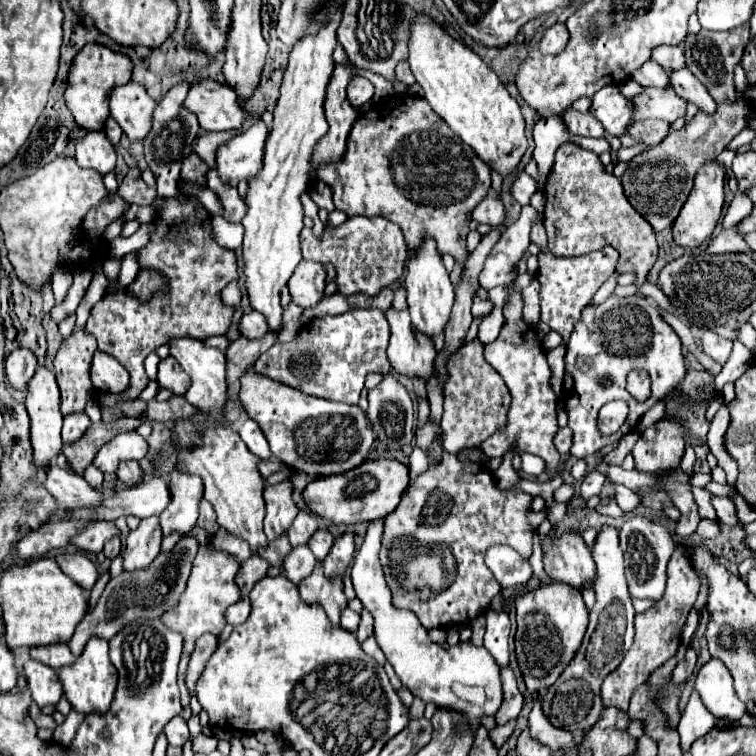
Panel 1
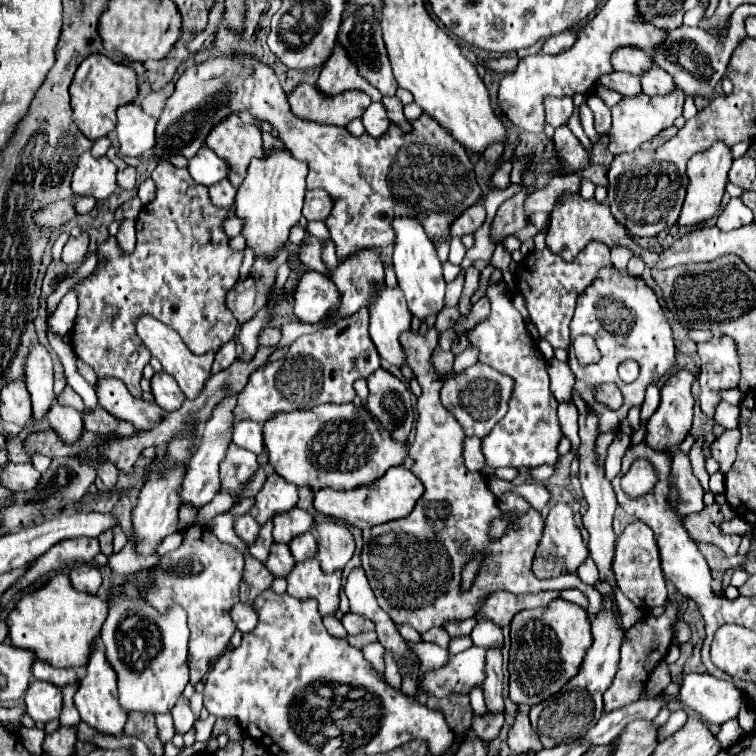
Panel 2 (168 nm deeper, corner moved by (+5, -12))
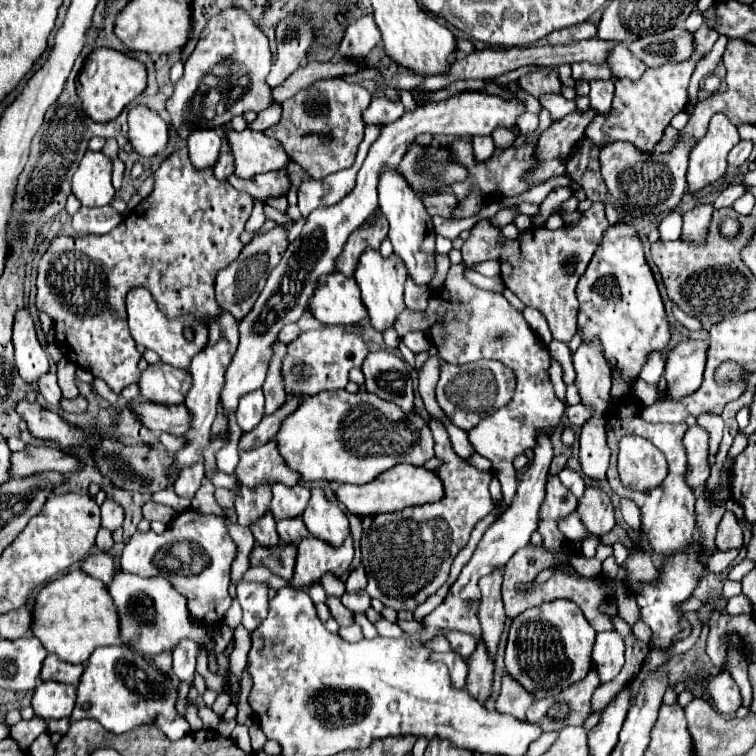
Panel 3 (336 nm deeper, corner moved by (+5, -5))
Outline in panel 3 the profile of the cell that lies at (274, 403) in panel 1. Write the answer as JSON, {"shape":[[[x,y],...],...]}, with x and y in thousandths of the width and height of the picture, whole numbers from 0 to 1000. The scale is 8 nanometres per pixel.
{"shape":[[[456,515],[430,517],[414,525],[406,525],[396,536],[396,541],[374,557],[372,570],[366,573],[366,586],[369,586],[369,599],[374,602],[380,615],[396,623],[403,636],[430,634],[430,636],[478,642],[478,639],[493,636],[496,631],[501,631],[504,623],[512,623],[528,612],[562,615],[570,604],[575,604],[573,575],[567,573],[567,560],[552,544],[533,546],[517,530],[509,530],[483,515],[472,520],[462,520]]]}

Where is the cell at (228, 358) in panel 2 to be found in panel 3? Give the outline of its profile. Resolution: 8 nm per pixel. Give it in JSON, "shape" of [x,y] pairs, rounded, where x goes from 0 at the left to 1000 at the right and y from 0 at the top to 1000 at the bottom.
{"shape":[[[300,411],[290,414],[287,419],[276,419],[274,435],[276,435],[276,456],[271,456],[271,462],[266,467],[261,467],[261,472],[255,472],[255,478],[250,483],[250,493],[255,496],[255,512],[247,520],[245,536],[253,544],[255,557],[253,557],[253,567],[242,575],[247,581],[247,591],[231,602],[231,623],[234,626],[242,618],[266,610],[266,597],[271,594],[271,589],[276,589],[276,567],[279,567],[279,560],[284,554],[284,541],[290,533],[292,515],[298,509],[298,488],[303,485],[303,480],[313,464],[313,454],[316,454],[313,425]]]}

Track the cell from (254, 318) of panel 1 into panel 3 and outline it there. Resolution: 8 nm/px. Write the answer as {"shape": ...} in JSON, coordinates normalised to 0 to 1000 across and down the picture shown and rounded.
{"shape":[[[377,430],[377,433],[372,435],[372,440],[369,440],[369,451],[377,454],[377,456],[382,456],[382,454],[390,451],[396,443],[398,443],[398,435],[396,435],[393,430]]]}

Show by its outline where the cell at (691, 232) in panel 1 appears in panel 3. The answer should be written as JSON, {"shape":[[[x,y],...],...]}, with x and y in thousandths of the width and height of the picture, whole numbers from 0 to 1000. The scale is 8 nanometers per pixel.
{"shape":[[[956,149],[940,155],[933,181],[911,202],[909,242],[911,253],[930,250],[933,245],[954,237],[962,226],[962,202],[978,189],[978,176]]]}

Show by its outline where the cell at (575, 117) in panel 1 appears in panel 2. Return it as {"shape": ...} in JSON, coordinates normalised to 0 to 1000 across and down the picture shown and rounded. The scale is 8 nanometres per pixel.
{"shape":[[[721,130],[721,148],[724,148],[724,164],[731,169],[747,167],[758,151],[761,140],[755,130]]]}

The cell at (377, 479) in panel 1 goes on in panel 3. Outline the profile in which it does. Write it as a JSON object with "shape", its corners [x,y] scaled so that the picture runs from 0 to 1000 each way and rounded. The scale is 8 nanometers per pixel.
{"shape":[[[522,615],[515,623],[504,626],[496,636],[483,639],[483,642],[462,642],[454,639],[446,644],[443,655],[446,660],[467,679],[475,684],[483,681],[499,681],[499,679],[509,679],[509,676],[528,676],[536,671],[549,671],[549,668],[562,668],[562,665],[573,665],[581,663],[586,657],[586,642],[578,631],[578,626],[562,620],[562,618],[549,618],[549,615]]]}

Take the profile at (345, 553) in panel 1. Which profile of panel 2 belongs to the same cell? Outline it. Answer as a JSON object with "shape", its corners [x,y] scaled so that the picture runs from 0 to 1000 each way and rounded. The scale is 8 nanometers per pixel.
{"shape":[[[427,690],[419,693],[419,706],[422,706],[419,738],[425,743],[425,754],[430,759],[454,754],[470,730],[470,714],[462,698],[446,690]]]}

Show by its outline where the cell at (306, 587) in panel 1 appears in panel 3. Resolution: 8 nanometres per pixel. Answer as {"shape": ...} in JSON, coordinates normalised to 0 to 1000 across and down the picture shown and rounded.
{"shape":[[[403,710],[403,716],[396,716],[396,731],[393,731],[393,747],[385,774],[401,776],[419,771],[433,755],[451,763],[459,750],[467,742],[467,710],[456,710],[456,716],[443,724],[433,716],[425,716],[419,710]]]}

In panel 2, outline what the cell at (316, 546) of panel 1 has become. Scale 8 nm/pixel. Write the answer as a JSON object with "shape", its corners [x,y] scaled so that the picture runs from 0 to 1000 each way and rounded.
{"shape":[[[403,704],[393,712],[388,712],[382,725],[385,725],[385,733],[390,735],[393,743],[401,743],[401,741],[409,741],[409,738],[419,735],[419,714],[411,704]]]}

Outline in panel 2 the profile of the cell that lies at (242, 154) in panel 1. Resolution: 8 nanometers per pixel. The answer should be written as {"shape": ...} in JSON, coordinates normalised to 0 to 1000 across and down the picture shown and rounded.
{"shape":[[[269,193],[253,212],[247,225],[253,228],[255,238],[271,246],[279,246],[284,241],[292,241],[295,235],[303,235],[303,217],[292,212],[284,201],[279,201],[274,193]]]}

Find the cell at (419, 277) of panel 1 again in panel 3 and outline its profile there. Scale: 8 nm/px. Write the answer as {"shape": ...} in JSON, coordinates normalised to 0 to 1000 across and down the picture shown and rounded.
{"shape":[[[509,224],[501,234],[501,276],[515,292],[515,316],[520,321],[520,332],[533,343],[546,372],[552,377],[565,377],[575,358],[575,306],[570,284],[552,255],[546,255],[546,247],[522,224]]]}

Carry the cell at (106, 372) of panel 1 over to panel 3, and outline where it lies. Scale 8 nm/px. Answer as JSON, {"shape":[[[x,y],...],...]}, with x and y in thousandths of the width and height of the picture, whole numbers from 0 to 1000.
{"shape":[[[197,530],[189,533],[171,533],[179,546],[187,552],[187,557],[208,570],[208,573],[226,573],[226,575],[242,575],[245,567],[250,567],[250,544],[245,541],[245,536],[205,536]]]}

